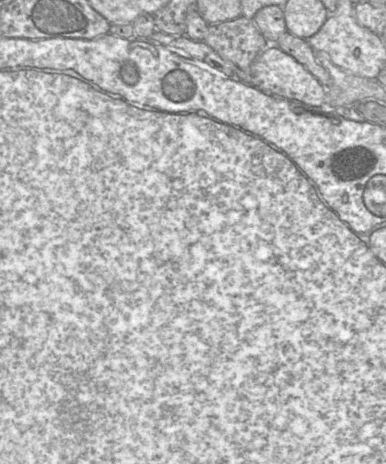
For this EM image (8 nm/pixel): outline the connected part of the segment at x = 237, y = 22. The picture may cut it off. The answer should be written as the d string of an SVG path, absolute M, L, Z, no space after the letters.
M243 16L231 21L209 25L203 42L216 51L223 59L232 62L236 66L236 76L228 78L237 78L245 84L251 84L251 64L270 45L253 20Z

